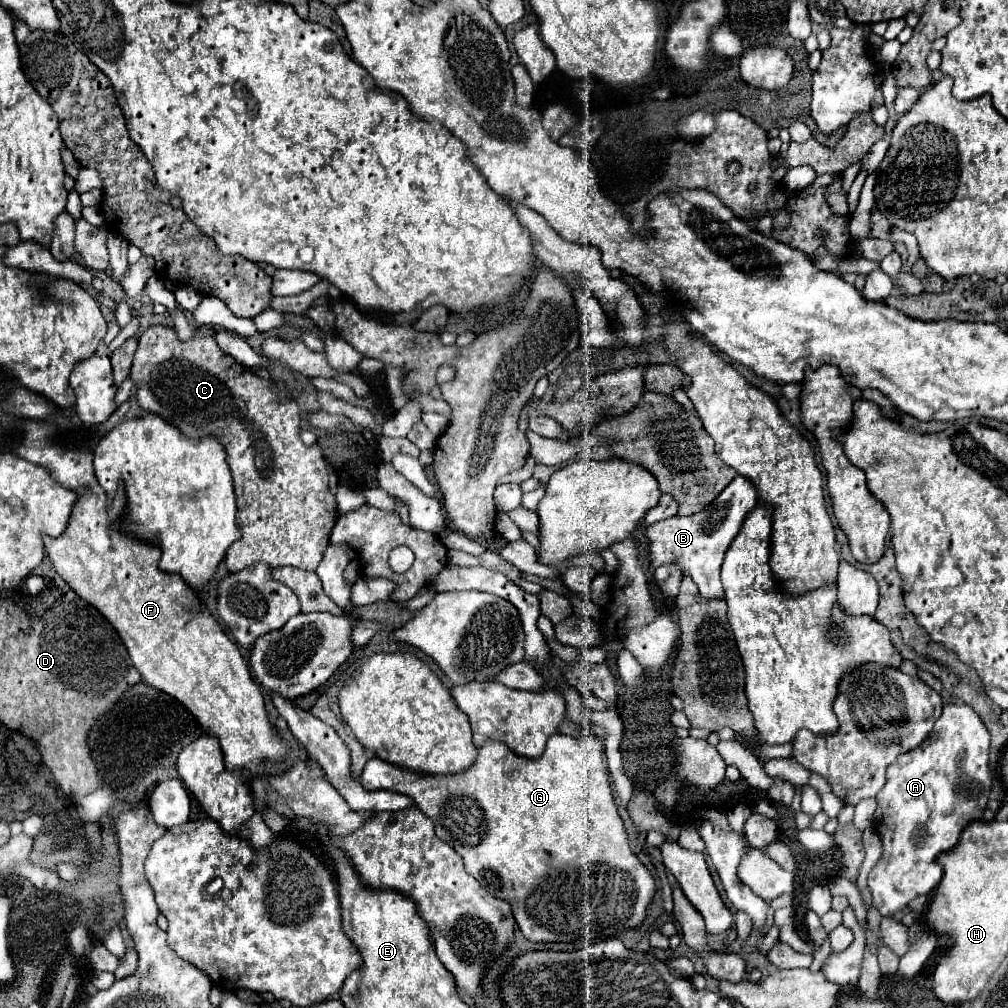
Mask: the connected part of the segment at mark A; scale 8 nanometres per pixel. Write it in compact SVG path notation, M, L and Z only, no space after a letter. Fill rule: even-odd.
M964 703L944 705L940 719L934 723L928 739L914 751L898 757L894 765L886 771L886 785L876 795L878 809L874 813L874 827L882 839L884 853L880 861L872 867L868 875L868 889L872 893L872 905L880 911L882 917L894 919L898 911L908 907L918 895L928 895L942 879L942 867L936 863L938 853L950 851L962 833L962 829L974 821L982 819L986 809L988 793L992 787L990 767L988 767L988 747L990 733L984 727L982 719Z

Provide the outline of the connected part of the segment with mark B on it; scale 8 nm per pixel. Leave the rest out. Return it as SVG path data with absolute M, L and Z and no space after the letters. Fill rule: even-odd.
M738 475L718 495L718 499L710 503L706 509L702 509L700 513L692 517L672 517L646 527L648 541L650 541L650 565L658 567L662 563L676 561L682 573L688 573L694 579L702 597L710 597L710 599L722 597L724 589L720 583L720 565L724 553L732 543L732 537L738 535L748 511L754 509L756 501L758 501L756 485L750 479Z

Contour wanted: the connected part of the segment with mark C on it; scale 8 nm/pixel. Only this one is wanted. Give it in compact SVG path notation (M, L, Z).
M152 325L140 339L134 355L130 379L136 387L136 401L144 411L156 413L166 421L174 421L186 437L214 435L222 441L228 453L228 465L234 477L238 527L242 537L234 541L226 553L226 565L238 573L254 563L268 563L270 567L290 565L304 571L314 571L330 543L330 531L336 523L336 485L338 475L322 457L318 445L306 447L300 439L300 409L296 401L278 401L272 385L236 363L216 343L216 331L210 327L196 327L196 337L180 341L172 327Z

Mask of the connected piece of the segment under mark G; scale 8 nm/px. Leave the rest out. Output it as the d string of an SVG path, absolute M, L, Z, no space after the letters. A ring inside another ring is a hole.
M554 733L548 737L546 743L546 751L542 753L542 757L538 759L530 759L530 757L522 757L516 755L514 751L510 751L504 743L500 741L486 741L480 749L478 749L478 757L476 761L460 771L460 773L450 773L450 775L426 775L426 773L414 773L414 771L406 771L398 765L390 765L388 761L382 761L378 757L370 759L366 763L366 769L360 775L360 781L364 785L364 789L390 789L396 793L404 793L408 797L414 799L416 807L422 809L424 815L428 815L436 827L438 827L438 837L442 841L446 841L448 845L452 845L456 849L456 853L464 859L464 867L470 875L474 875L478 879L480 885L484 885L484 889L488 887L488 893L492 893L494 897L500 897L504 901L508 901L512 905L512 913L514 919L522 931L522 935L528 941L534 943L550 943L550 941L566 941L566 943L586 943L586 941L602 941L608 939L612 933L620 931L620 929L628 929L628 927L638 927L644 917L646 917L646 909L654 897L656 885L654 879L650 875L650 871L640 863L640 859L634 855L634 851L630 849L626 831L624 831L624 823L618 815L614 797L612 797L612 789L610 789L610 781L608 781L608 771L604 765L604 751L602 751L602 739L596 735L586 735L586 737L570 737L570 735L562 735L562 733Z

